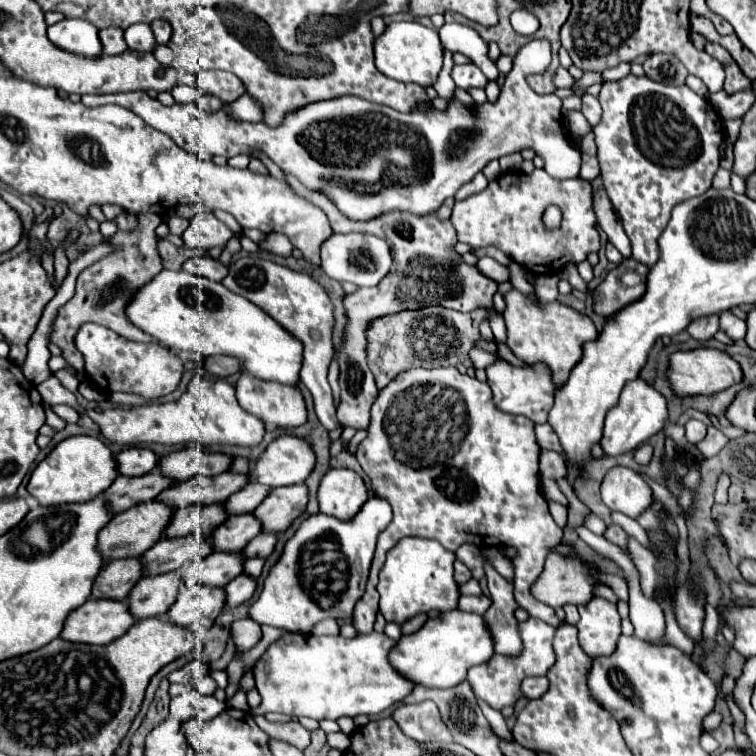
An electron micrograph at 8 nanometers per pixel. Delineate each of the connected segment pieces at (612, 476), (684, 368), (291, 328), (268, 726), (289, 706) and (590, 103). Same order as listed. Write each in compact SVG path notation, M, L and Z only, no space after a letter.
M624 466L612 468L602 480L602 500L610 510L636 520L652 502L652 488L644 478Z
M698 348L698 350L670 354L670 368L666 376L668 376L674 396L686 398L686 396L696 396L696 394L716 394L724 388L734 386L742 380L742 370L738 362L726 352L720 352L714 348Z
M244 256L244 258L232 262L228 274L222 278L222 284L226 288L230 288L234 294L248 298L252 304L262 308L288 334L292 334L296 340L302 342L304 354L302 354L300 380L312 392L318 420L324 424L326 430L334 430L340 422L336 418L336 406L332 402L330 384L326 380L328 364L332 360L332 350L334 350L334 342L332 342L334 312L332 312L328 294L322 290L322 286L316 280L312 280L308 274L294 272L294 270L278 266L270 260L252 258L252 256Z
M254 716L254 722L270 736L282 742L288 742L292 746L296 746L298 750L308 748L310 744L310 732L296 720L286 722L286 724L274 724L274 722L266 722L264 716Z
M370 632L358 634L356 638L342 638L342 636L314 636L314 634L282 634L270 648L262 654L256 662L252 674L256 678L256 690L262 696L262 704L254 708L254 714L266 712L280 712L292 718L308 716L314 720L338 720L342 716L354 718L360 714L380 714L386 708L394 706L396 702L404 700L416 684L402 676L388 660L390 650L396 646L386 634Z
M584 94L582 96L582 114L586 116L590 126L596 126L600 122L600 116L602 116L602 108L600 108L598 98L594 98L590 94Z

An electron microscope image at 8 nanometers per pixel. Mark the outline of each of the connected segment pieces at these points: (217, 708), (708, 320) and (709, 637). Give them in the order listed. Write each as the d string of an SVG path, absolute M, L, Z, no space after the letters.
M188 690L170 700L170 718L178 722L186 722L192 718L208 722L210 718L220 714L224 708L226 704L218 702L214 696L202 696L196 690Z
M710 314L710 316L702 316L696 318L690 326L688 326L688 334L694 340L706 342L710 338L714 338L714 334L718 332L718 314Z
M706 603L705 605L705 619L703 624L703 637L707 641L714 641L716 634L717 634L717 628L719 624L719 616L718 613L711 604Z

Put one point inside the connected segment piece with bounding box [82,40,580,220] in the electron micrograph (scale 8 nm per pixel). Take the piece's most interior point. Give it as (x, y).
(368, 159)

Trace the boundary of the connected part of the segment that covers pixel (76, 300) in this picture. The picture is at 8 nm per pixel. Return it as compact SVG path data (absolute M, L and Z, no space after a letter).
M134 214L138 220L136 230L124 232L118 230L110 242L120 246L120 250L100 258L98 262L94 262L92 266L84 268L78 276L76 282L76 292L74 298L68 300L56 314L54 322L52 322L52 332L50 332L50 342L54 342L60 350L62 350L62 358L74 368L74 370L82 370L82 354L78 354L78 350L74 350L74 334L78 332L78 326L86 324L86 322L94 322L100 326L106 326L114 332L118 332L120 336L134 340L134 342L154 342L154 338L150 338L148 334L142 334L142 330L138 330L136 326L130 326L130 322L126 322L126 302L130 302L130 296L134 294L134 290L138 290L138 286L144 286L146 282L150 282L150 278L154 278L154 274L158 274L162 270L162 262L156 250L156 226L162 222L158 214Z

